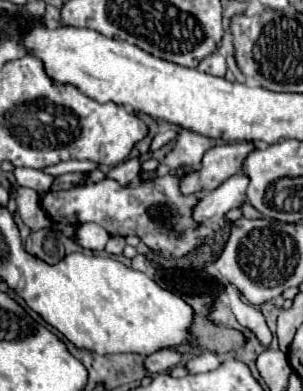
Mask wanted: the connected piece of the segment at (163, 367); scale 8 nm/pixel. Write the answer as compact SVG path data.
M161 349L153 355L149 355L145 359L145 367L147 367L147 373L149 375L157 375L157 373L165 373L169 369L173 369L179 361L181 361L181 353L175 351L175 349Z

